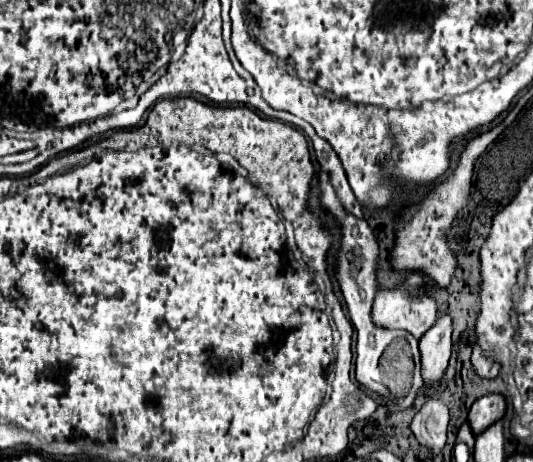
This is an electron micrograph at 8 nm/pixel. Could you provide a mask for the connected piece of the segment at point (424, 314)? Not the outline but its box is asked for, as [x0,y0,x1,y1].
[372,272,436,340]

